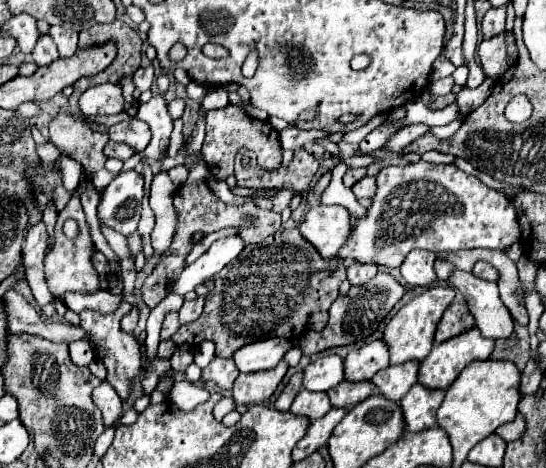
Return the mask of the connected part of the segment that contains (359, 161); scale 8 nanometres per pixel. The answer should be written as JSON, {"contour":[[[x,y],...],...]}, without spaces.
{"contour":[[[355,155],[355,157],[349,157],[342,159],[349,167],[369,167],[371,163],[377,163],[379,159],[373,157],[373,155]]]}

